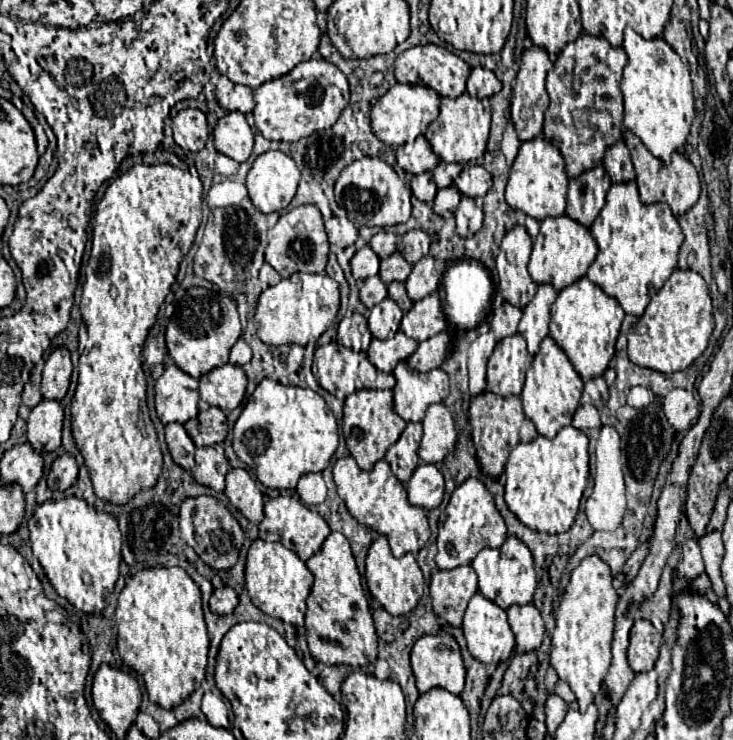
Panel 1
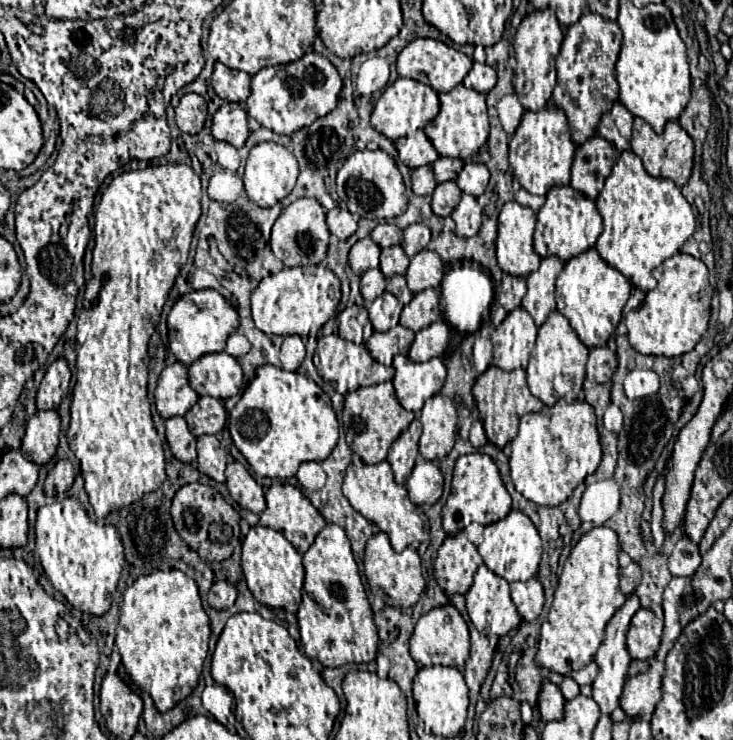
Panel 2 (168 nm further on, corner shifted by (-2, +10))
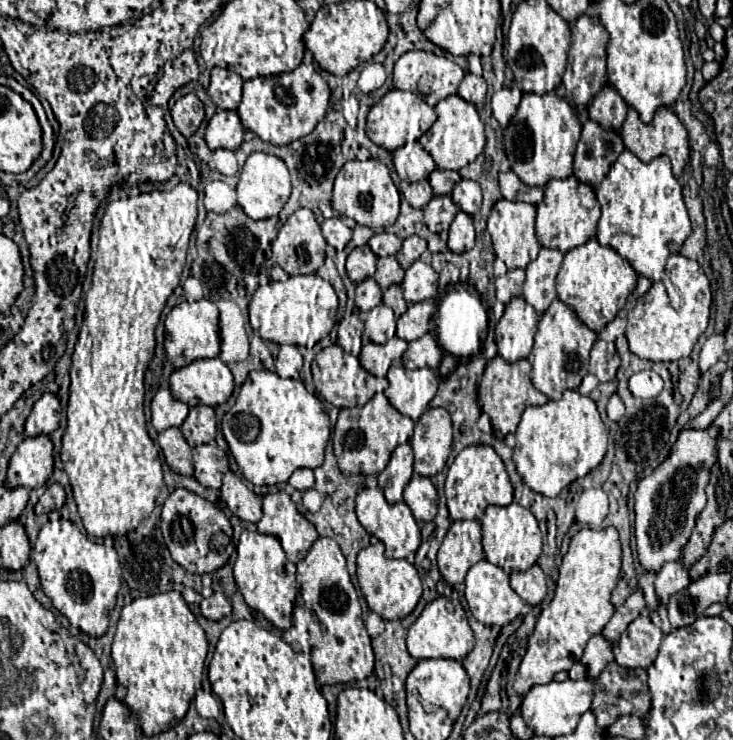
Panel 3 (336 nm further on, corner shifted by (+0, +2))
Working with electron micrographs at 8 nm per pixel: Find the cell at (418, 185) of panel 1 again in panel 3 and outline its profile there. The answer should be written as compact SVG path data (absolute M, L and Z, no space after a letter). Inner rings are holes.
M418 180L418 182L408 184L402 194L404 194L404 198L408 200L408 204L410 204L412 208L422 208L422 206L426 206L426 204L432 200L432 196L434 196L432 186L428 184L428 180Z

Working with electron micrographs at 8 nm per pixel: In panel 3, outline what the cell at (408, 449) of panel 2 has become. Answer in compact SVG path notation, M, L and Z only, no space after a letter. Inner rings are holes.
M400 444L388 462L388 466L378 474L378 484L384 486L384 496L388 502L400 502L402 492L406 484L412 478L412 464L414 464L414 452L412 444Z

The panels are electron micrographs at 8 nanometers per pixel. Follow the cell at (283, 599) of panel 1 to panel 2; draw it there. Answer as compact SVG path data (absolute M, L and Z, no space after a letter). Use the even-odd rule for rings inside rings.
M252 526L242 542L242 574L252 592L252 596L270 608L284 608L296 612L302 602L302 584L304 584L304 566L302 556L296 548L276 530L266 526Z

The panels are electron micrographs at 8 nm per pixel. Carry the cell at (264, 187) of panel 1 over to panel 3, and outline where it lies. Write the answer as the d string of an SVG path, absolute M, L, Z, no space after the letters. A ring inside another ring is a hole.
M254 152L248 156L242 168L236 194L238 194L238 204L252 220L264 220L264 218L278 216L278 212L282 210L282 206L286 204L290 196L290 172L278 156L272 156L266 152Z

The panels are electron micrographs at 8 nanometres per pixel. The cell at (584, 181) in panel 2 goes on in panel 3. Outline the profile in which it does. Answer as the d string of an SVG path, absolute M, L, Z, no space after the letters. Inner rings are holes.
M588 120L582 126L582 136L574 154L574 176L582 184L596 188L620 152L624 152L622 138L616 132L608 132Z

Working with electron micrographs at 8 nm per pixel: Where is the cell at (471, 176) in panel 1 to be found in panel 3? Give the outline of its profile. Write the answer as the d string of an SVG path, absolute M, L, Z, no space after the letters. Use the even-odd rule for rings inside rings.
M460 180L452 192L452 200L466 214L476 214L482 206L482 190L476 180Z

